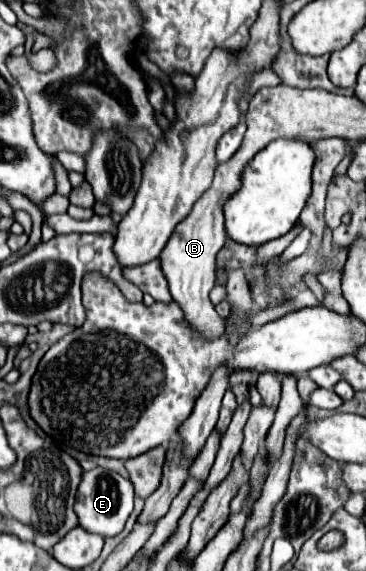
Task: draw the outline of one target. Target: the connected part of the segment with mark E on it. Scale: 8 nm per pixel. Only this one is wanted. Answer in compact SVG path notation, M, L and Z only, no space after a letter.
M97 466L89 472L83 472L81 484L77 488L77 502L75 502L75 512L79 516L79 524L87 532L101 534L103 538L117 536L123 530L129 514L133 512L133 498L135 498L135 492L133 492L131 480L119 476L117 472L105 470L101 466Z

